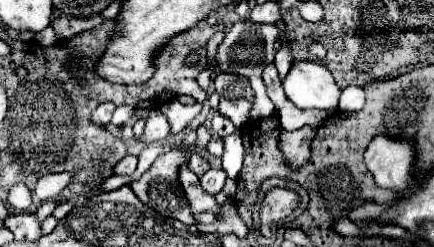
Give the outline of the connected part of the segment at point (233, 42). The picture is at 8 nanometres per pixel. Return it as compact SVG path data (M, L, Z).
M252 21L234 23L234 27L226 33L224 41L218 45L218 51L216 51L218 63L216 63L214 71L242 75L250 81L250 85L254 89L255 99L252 111L249 113L249 119L262 119L274 111L274 105L266 93L266 86L262 83L262 69L268 63L274 63L274 55L278 51L278 45L280 45L280 33L278 33L276 25L258 25Z

